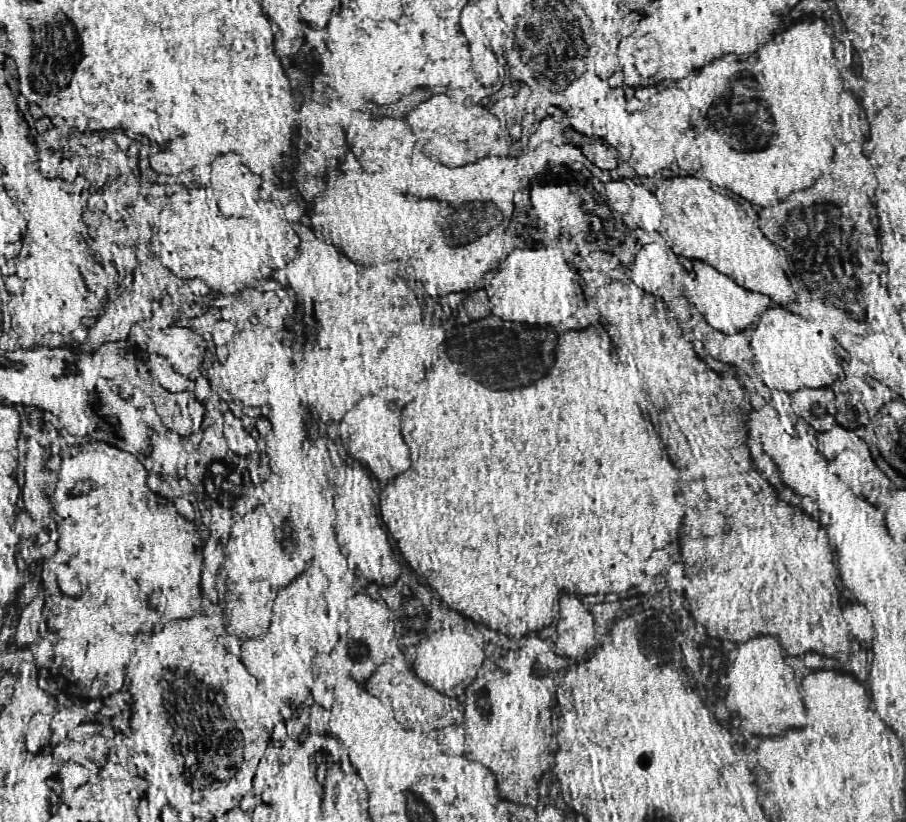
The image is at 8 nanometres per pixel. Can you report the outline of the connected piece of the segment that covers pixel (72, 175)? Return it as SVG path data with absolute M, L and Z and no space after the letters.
M63 159L61 161L61 173L59 173L59 177L65 179L65 181L75 181L77 175L79 175L77 173L77 165L71 159Z

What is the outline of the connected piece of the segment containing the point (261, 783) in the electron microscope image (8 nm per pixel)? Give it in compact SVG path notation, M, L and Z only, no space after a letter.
M271 739L271 743L267 745L267 749L263 753L261 765L259 765L259 769L255 773L255 781L253 781L253 793L257 793L257 797L259 797L259 793L263 793L271 785L271 781L275 779L275 775L281 769L281 761L279 761L279 755L277 755L279 747L281 745Z

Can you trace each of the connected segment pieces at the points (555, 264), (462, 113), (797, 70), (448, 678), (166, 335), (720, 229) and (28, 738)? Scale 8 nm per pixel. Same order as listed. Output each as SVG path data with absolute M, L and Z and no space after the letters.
M513 249L491 283L493 315L505 321L531 325L559 325L579 307L569 263L547 249Z
M433 95L431 99L417 105L409 113L407 125L423 141L425 153L449 169L471 165L481 157L487 157L495 141L505 135L505 129L501 131L501 121L493 113L485 111L483 107L459 105L447 95Z
M819 17L799 19L789 29L777 33L767 45L735 63L715 61L695 71L689 77L687 95L697 107L695 143L705 179L717 187L733 191L759 207L775 207L791 193L811 187L823 173L829 171L839 117L839 97L845 91L841 73L835 67L835 49L829 25Z
M447 631L447 633L433 633L425 637L417 645L417 657L415 657L415 671L417 677L421 677L427 685L435 687L437 691L450 697L459 697L465 692L477 673L475 665L481 665L485 659L483 647L479 647L469 635L459 631Z
M171 325L161 331L153 331L147 341L147 351L161 355L181 375L189 375L199 369L205 359L203 339L185 327Z
M695 177L665 179L657 187L655 197L663 213L665 239L677 255L711 265L747 291L761 293L779 305L791 299L789 281L781 269L777 249L763 237L757 221L747 215L739 203L715 193L705 181Z
M37 711L31 717L31 721L27 725L27 731L25 731L25 749L31 751L31 753L37 753L39 747L47 741L49 731L51 731L51 717Z

